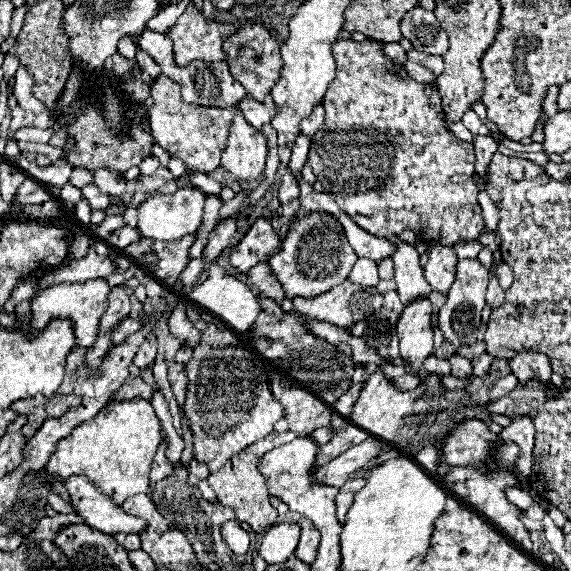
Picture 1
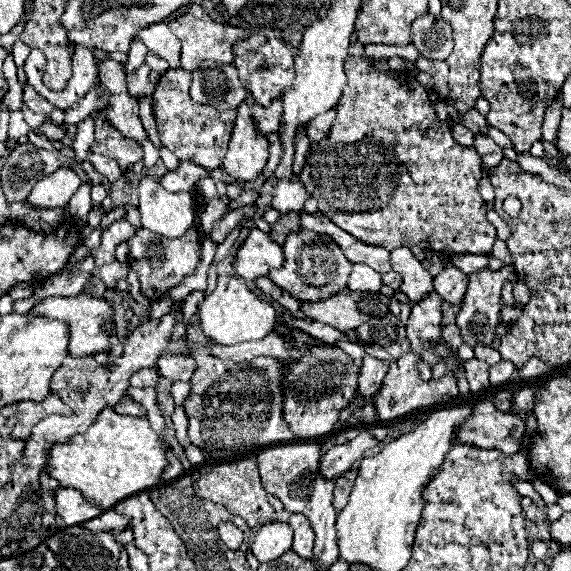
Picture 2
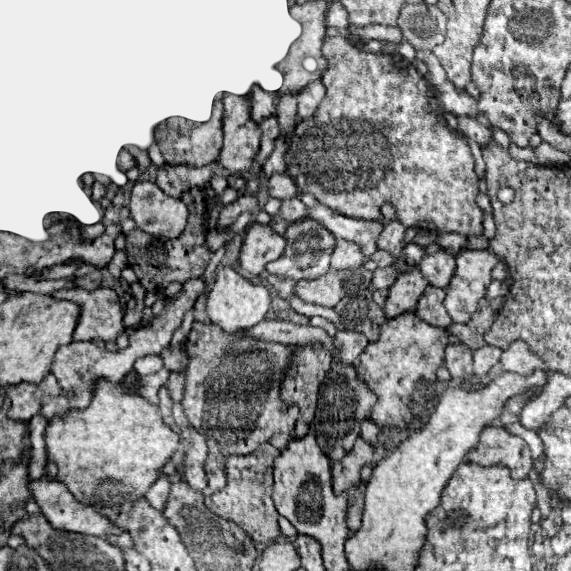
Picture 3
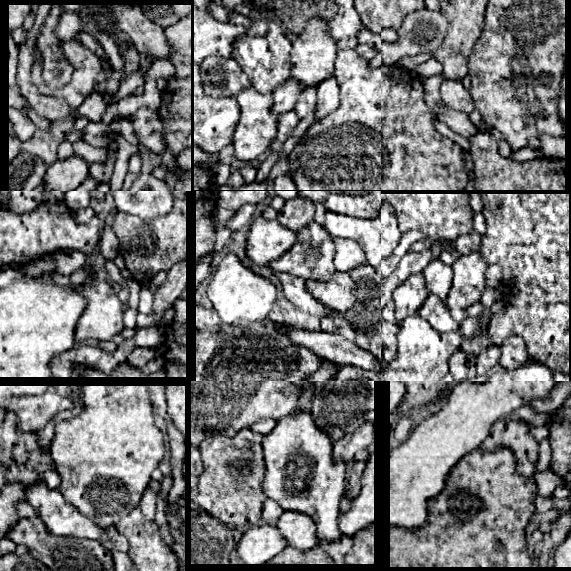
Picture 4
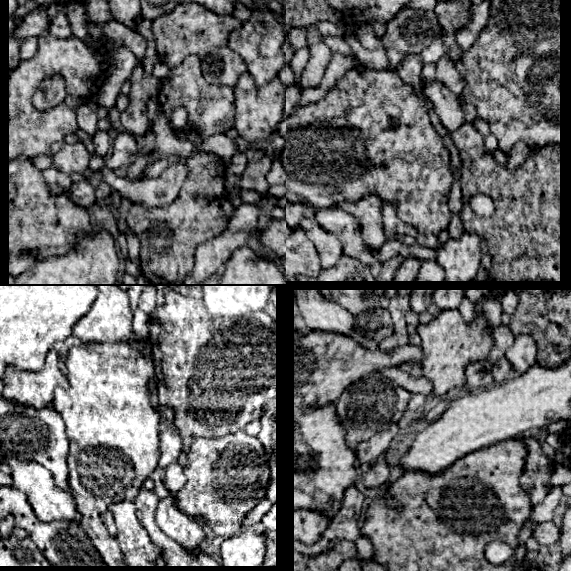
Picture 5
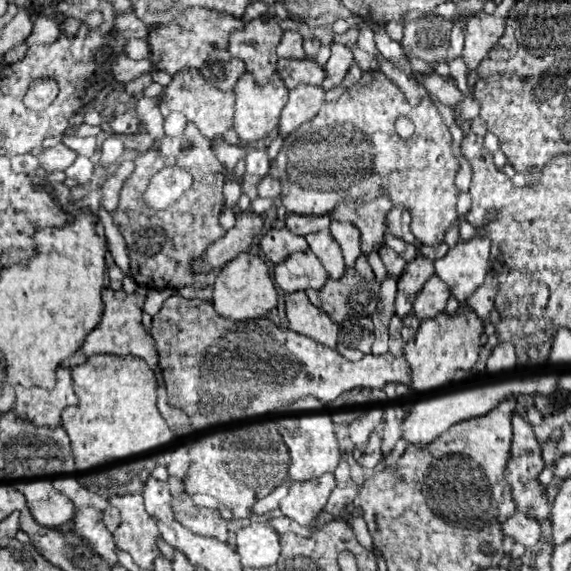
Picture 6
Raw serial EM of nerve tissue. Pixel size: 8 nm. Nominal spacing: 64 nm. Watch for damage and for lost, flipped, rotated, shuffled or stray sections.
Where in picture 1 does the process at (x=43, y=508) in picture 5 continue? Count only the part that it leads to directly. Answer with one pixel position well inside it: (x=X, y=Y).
(x=97, y=511)

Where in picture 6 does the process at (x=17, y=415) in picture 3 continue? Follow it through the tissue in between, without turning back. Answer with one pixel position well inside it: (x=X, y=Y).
(x=44, y=409)

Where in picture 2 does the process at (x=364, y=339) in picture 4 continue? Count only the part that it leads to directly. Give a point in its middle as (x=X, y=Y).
(x=372, y=372)

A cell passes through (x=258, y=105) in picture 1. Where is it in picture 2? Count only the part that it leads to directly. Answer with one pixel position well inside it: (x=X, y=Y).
(x=268, y=120)

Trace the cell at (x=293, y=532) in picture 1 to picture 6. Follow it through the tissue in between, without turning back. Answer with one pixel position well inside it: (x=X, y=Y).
(x=259, y=546)

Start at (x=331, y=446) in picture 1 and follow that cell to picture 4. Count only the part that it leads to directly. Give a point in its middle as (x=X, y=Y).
(x=346, y=391)

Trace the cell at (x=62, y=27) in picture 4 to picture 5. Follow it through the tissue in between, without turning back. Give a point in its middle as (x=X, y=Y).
(x=33, y=25)

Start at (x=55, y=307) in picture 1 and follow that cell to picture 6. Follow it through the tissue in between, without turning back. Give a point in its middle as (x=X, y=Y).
(x=121, y=331)

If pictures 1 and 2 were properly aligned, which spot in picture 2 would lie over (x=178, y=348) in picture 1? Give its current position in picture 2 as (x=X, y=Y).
(x=177, y=377)

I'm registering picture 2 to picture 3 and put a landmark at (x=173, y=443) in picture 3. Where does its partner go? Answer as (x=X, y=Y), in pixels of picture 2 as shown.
(x=174, y=456)

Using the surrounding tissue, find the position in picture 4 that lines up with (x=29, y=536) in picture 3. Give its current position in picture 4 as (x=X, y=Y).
(x=34, y=544)

